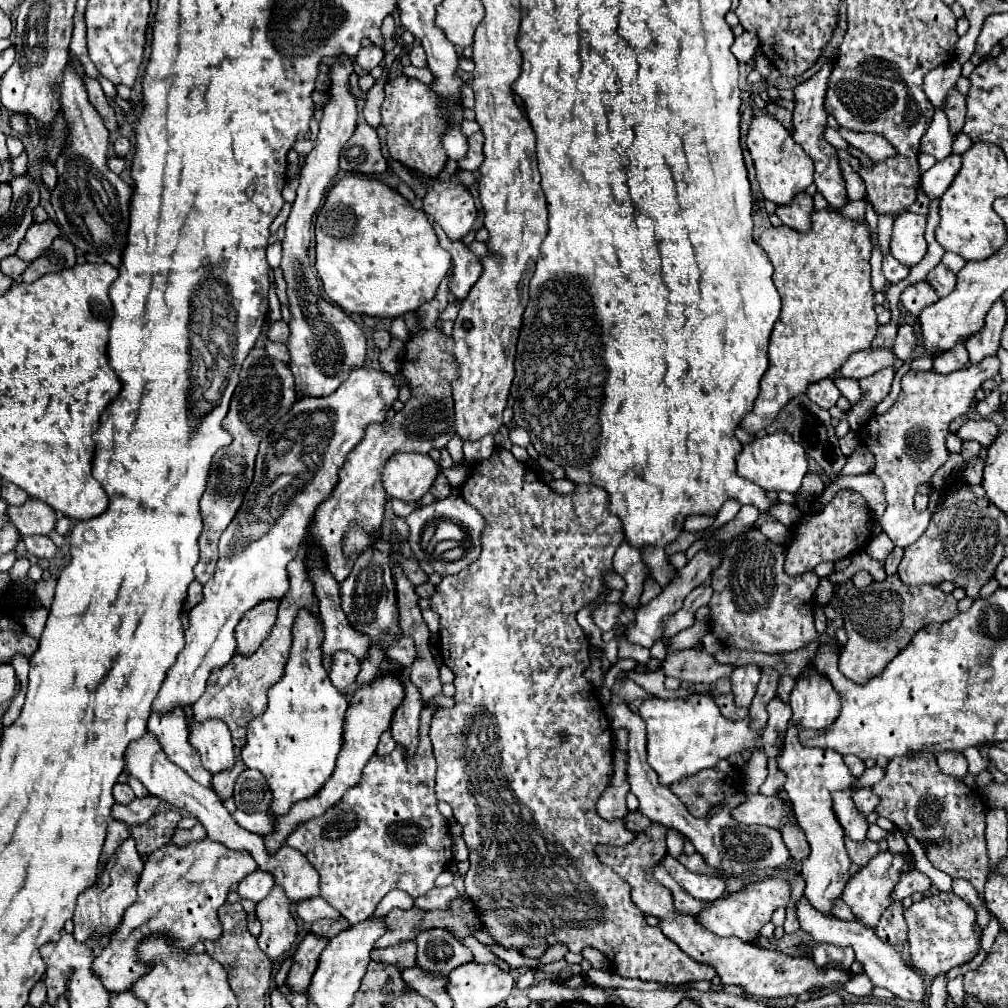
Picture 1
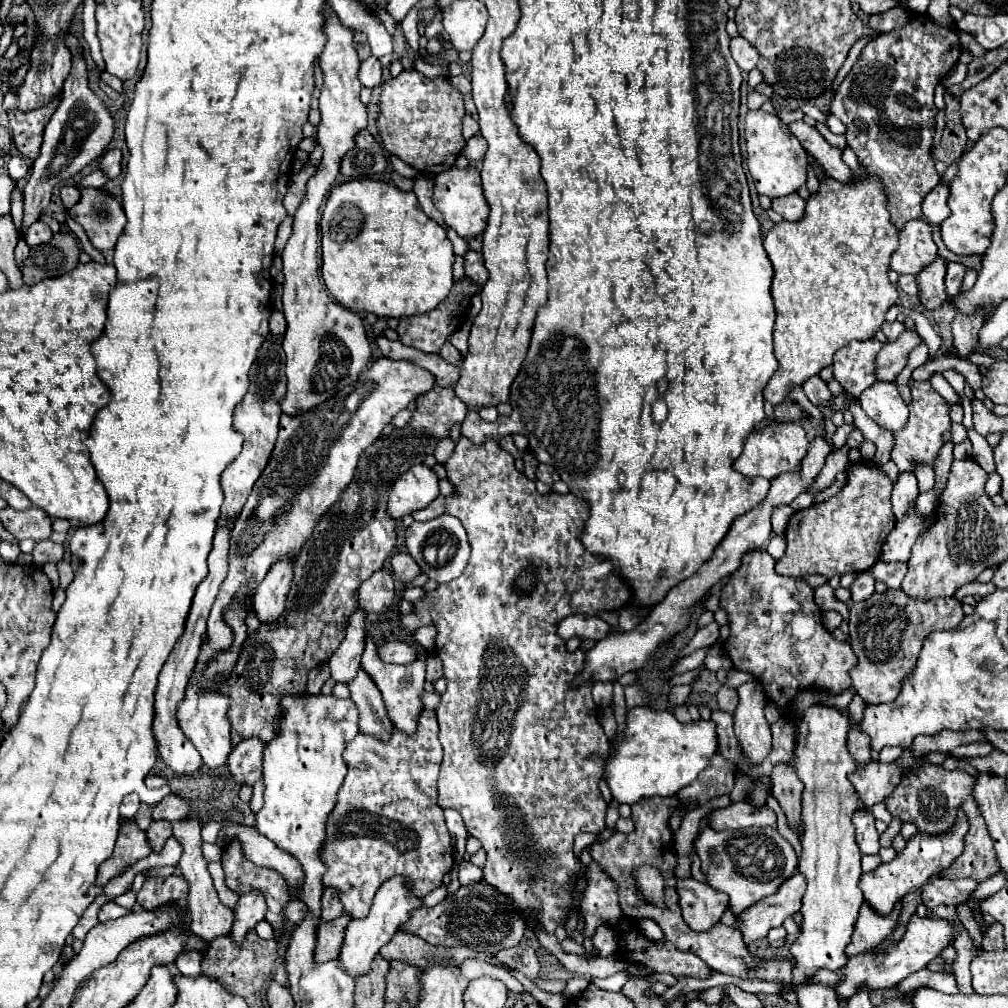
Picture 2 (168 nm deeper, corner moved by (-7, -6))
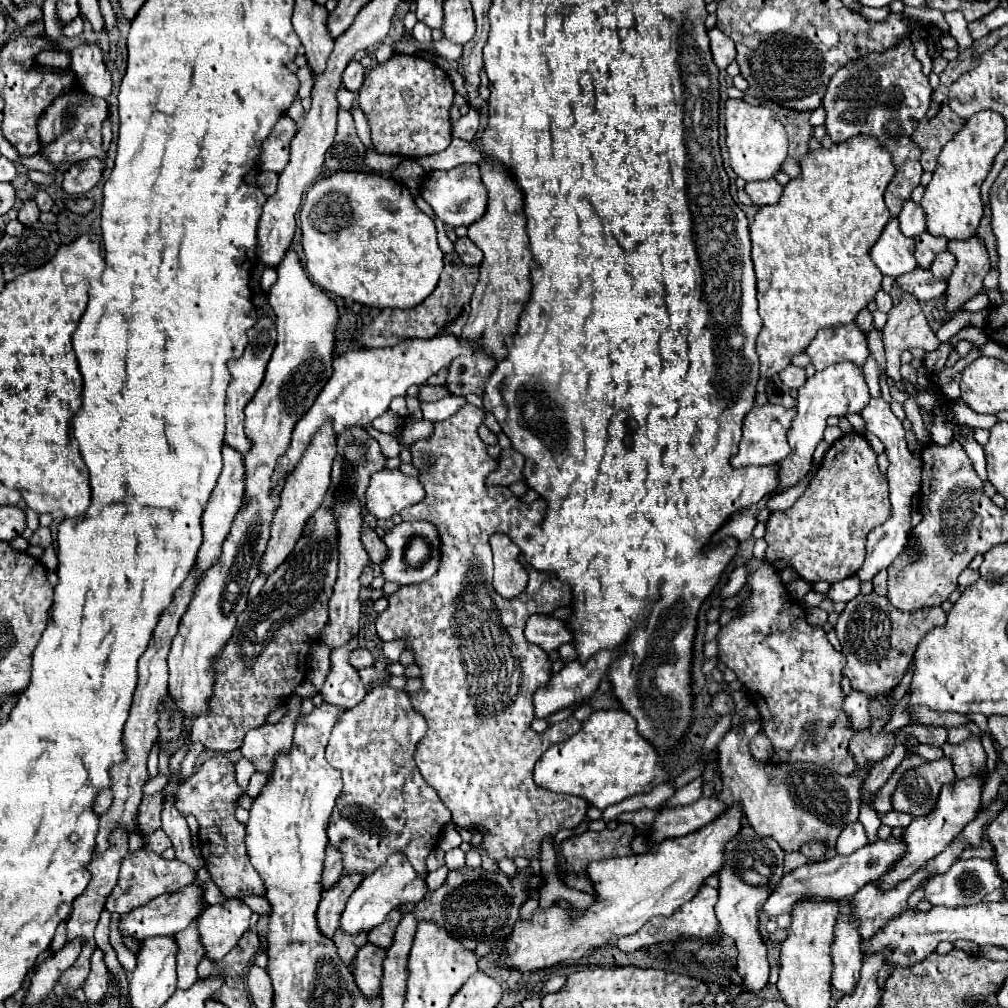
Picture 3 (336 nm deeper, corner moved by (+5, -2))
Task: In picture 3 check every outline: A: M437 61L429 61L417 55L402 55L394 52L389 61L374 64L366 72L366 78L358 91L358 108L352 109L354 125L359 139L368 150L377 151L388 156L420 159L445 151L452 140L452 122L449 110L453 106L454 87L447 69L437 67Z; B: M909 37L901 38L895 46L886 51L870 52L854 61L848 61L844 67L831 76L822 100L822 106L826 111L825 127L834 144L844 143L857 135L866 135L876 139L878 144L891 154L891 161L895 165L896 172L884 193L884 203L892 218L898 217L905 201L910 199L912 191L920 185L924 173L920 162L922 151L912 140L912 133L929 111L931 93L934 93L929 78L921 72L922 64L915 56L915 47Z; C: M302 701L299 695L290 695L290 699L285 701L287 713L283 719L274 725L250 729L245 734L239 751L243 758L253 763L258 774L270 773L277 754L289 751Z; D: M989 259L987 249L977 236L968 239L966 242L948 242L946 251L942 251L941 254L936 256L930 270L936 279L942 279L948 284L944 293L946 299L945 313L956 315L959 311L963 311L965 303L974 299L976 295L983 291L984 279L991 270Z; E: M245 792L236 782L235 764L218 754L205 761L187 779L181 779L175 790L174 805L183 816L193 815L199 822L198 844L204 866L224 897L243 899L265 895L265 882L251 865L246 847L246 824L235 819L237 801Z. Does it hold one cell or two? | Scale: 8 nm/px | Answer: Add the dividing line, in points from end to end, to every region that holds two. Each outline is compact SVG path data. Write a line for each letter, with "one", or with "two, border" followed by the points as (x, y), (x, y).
A: two, border (359, 106), (368, 124), (369, 136), (374, 149)
B: one
C: one
D: two, border (946, 251), (955, 258), (955, 264), (948, 279), (945, 281)
E: one

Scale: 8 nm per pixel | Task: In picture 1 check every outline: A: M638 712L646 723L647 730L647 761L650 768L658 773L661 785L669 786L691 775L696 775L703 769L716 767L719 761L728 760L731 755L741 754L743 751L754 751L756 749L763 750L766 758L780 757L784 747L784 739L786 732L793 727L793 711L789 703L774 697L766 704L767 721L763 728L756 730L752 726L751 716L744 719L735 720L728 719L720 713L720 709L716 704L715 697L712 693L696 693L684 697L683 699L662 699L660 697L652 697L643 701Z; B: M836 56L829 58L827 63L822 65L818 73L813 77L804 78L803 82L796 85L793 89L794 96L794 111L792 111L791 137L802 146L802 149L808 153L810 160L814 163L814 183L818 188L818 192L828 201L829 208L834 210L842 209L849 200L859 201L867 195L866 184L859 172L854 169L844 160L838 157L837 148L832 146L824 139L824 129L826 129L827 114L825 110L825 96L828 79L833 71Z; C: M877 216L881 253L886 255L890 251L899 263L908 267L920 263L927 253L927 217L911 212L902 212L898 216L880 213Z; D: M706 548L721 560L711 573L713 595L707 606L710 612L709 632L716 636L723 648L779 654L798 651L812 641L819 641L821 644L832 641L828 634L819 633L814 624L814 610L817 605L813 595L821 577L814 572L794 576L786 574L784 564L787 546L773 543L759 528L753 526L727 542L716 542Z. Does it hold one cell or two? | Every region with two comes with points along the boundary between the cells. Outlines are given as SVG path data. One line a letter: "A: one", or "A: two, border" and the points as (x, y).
A: one
B: two, border (841, 161), (841, 174), (849, 199)
C: two, border (895, 216), (888, 242), (889, 250)
D: one

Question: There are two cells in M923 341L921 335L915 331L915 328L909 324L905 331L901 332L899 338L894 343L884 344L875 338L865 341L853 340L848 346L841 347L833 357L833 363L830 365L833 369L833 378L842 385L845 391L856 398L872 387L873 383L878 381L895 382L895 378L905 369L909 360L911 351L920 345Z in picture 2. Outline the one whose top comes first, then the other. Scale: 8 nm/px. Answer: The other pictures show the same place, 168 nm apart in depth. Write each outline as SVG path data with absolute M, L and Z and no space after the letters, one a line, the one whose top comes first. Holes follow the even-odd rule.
M909 324L894 343L883 344L876 357L876 379L895 382L895 378L905 369L911 351L923 341L921 335Z
M875 338L865 341L853 340L848 346L841 347L833 357L830 365L833 378L845 391L856 398L876 383L876 357L884 343Z

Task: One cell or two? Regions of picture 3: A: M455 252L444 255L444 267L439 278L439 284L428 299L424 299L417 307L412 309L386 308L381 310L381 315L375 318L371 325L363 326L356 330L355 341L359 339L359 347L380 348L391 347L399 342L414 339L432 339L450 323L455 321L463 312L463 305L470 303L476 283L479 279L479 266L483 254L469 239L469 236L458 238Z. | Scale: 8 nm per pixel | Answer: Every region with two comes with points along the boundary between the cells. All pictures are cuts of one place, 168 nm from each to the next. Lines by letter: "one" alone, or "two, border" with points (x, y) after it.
A: two, border (455, 251), (465, 264), (478, 266)

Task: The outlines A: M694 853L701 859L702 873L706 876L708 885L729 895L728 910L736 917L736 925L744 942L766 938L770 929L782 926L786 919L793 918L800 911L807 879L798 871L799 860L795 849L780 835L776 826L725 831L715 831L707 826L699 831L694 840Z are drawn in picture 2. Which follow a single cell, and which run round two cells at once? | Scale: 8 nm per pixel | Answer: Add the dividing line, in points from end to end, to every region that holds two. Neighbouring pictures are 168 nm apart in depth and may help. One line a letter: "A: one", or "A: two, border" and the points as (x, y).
A: two, border (797, 871), (775, 892), (760, 898), (736, 918)

